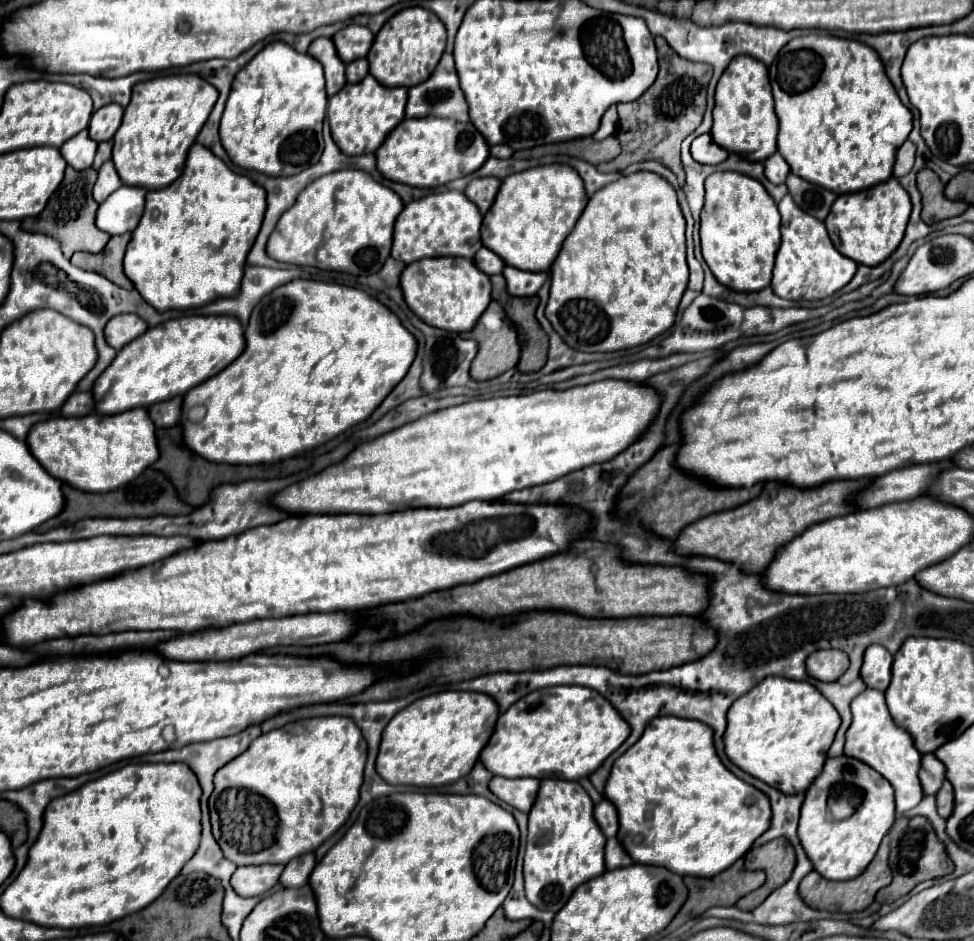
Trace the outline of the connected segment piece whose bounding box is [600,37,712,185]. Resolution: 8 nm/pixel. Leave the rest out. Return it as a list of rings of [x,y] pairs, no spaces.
[[[656,37],[656,49],[660,61],[658,77],[636,101],[618,105],[620,125],[616,137],[622,145],[622,153],[600,169],[624,171],[632,163],[654,159],[668,167],[678,177],[678,183],[684,185],[680,143],[702,123],[702,115],[706,109],[706,87],[712,79],[712,67],[706,63],[690,63],[678,57],[662,37]]]

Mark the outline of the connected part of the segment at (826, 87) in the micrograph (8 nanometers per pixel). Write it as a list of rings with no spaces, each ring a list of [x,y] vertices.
[[[806,35],[788,41],[768,67],[778,115],[778,151],[792,173],[836,195],[888,181],[898,147],[912,131],[912,113],[902,105],[878,53],[850,39]]]

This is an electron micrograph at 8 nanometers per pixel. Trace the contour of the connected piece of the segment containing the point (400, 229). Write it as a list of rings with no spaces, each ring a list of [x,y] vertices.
[[[460,191],[432,193],[418,201],[410,201],[394,223],[392,257],[398,261],[414,263],[424,257],[466,257],[472,259],[482,247],[480,241],[482,215],[478,207]]]

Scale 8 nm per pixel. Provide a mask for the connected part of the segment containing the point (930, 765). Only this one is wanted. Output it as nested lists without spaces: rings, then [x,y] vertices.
[[[922,755],[922,767],[918,777],[922,783],[924,795],[934,795],[946,777],[946,769],[934,755]]]

